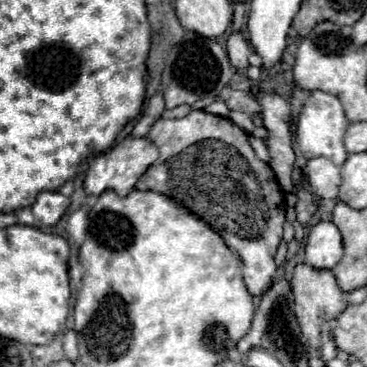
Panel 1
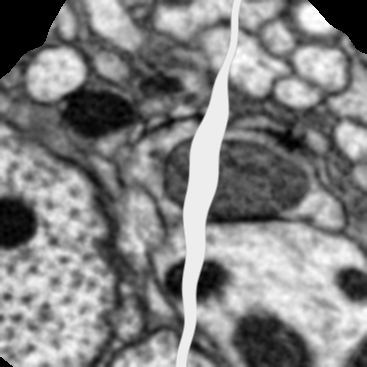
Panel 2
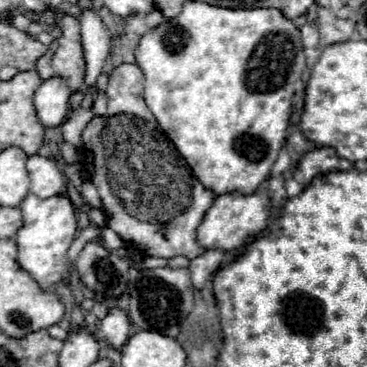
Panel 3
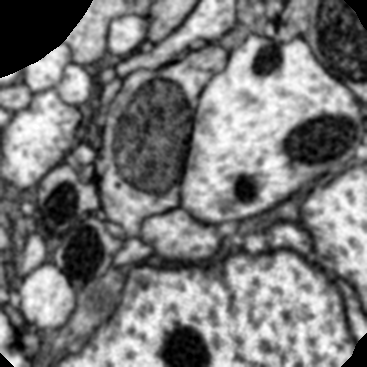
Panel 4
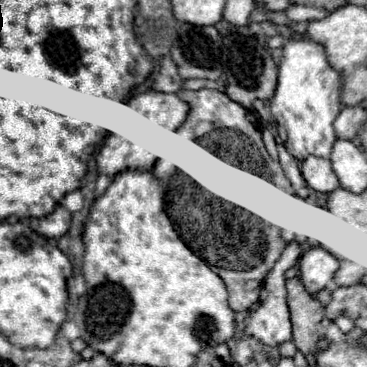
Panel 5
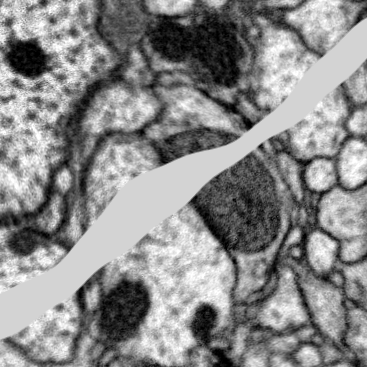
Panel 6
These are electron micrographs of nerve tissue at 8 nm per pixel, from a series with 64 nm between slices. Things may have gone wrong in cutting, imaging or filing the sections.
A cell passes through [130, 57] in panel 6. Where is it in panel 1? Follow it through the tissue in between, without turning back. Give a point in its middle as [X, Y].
[154, 111]

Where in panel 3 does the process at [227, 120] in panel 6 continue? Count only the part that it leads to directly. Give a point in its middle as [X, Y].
[149, 196]

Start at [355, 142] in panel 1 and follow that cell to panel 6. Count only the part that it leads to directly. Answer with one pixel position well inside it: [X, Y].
[363, 120]

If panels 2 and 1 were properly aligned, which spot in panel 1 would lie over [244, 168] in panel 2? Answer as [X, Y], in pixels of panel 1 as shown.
[232, 178]

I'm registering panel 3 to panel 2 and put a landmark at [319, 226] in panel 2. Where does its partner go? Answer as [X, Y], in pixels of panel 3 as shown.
[141, 86]

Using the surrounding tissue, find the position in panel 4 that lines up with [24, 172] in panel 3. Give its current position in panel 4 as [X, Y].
[62, 70]

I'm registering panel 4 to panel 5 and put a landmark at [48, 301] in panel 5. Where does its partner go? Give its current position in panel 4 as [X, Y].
[354, 187]

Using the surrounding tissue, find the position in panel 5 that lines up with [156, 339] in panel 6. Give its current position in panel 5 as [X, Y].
[146, 338]

